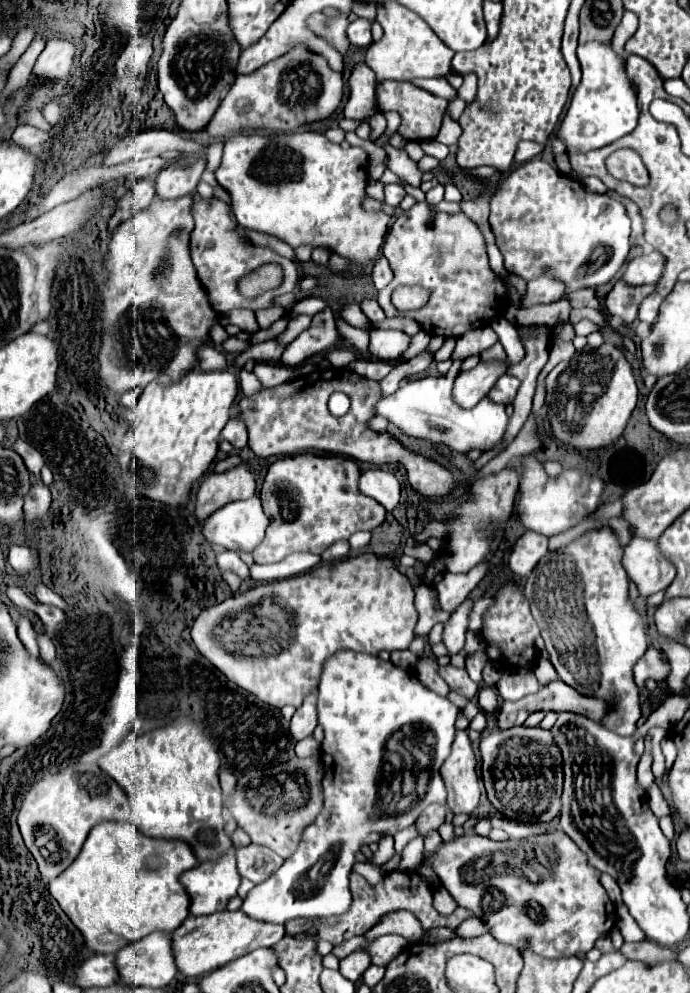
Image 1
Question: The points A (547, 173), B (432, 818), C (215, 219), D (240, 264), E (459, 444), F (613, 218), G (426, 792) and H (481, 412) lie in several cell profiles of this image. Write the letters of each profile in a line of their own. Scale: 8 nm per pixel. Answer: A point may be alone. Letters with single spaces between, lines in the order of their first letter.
A F
B
C D
E H
G

